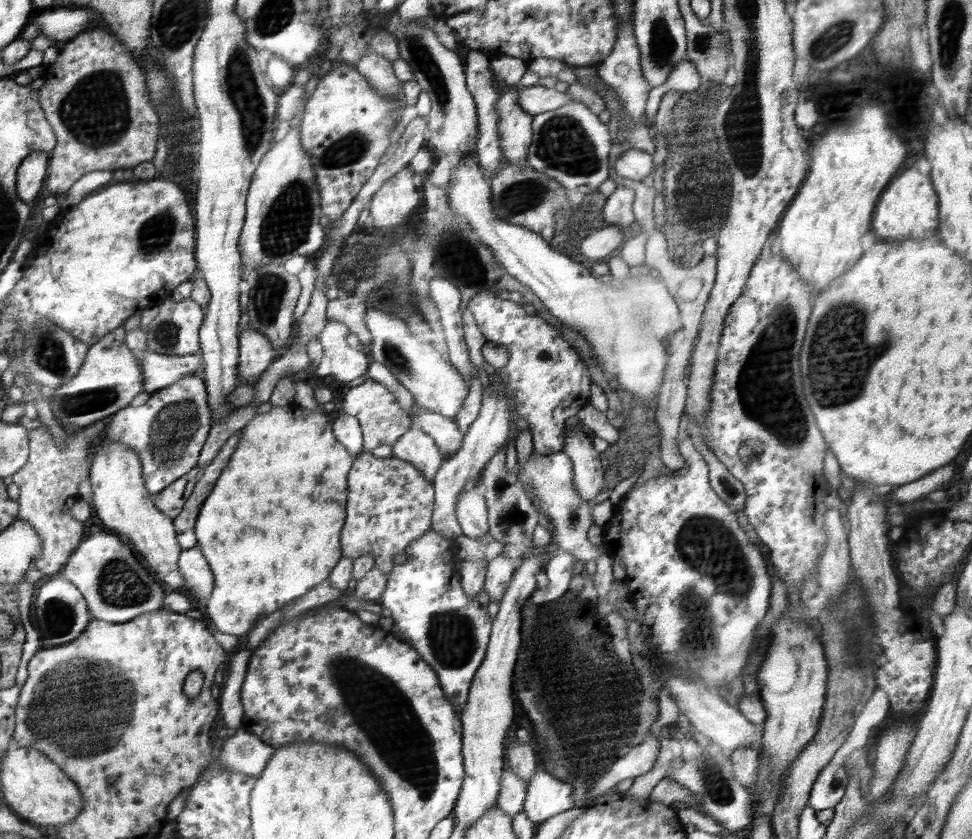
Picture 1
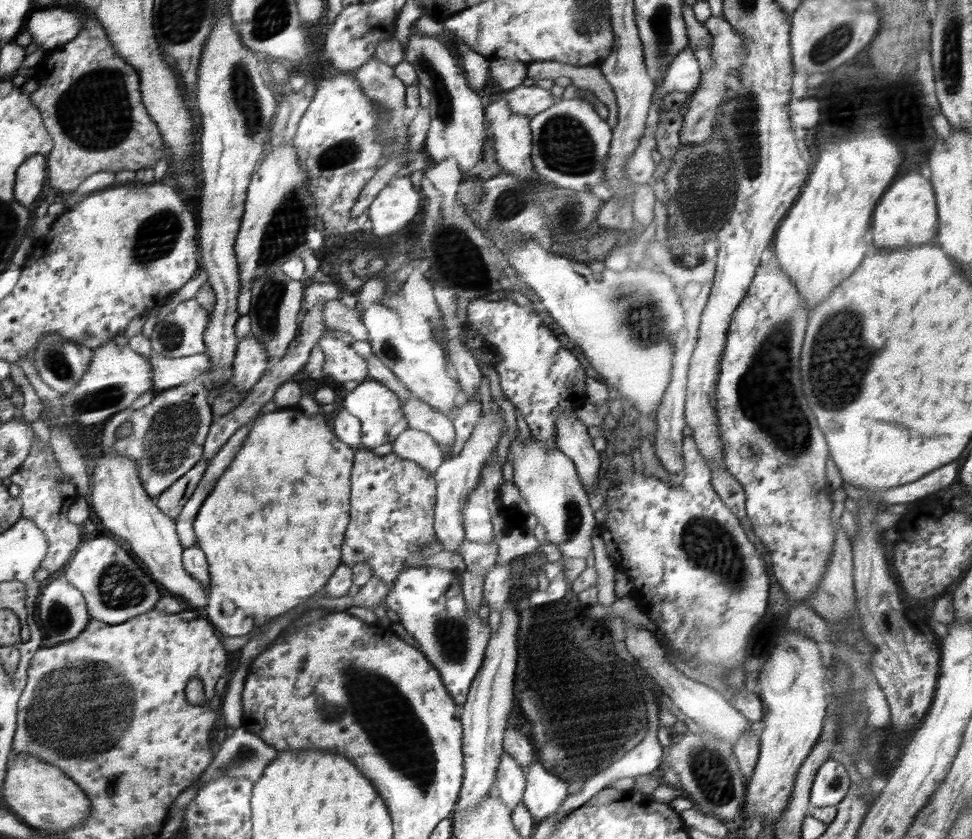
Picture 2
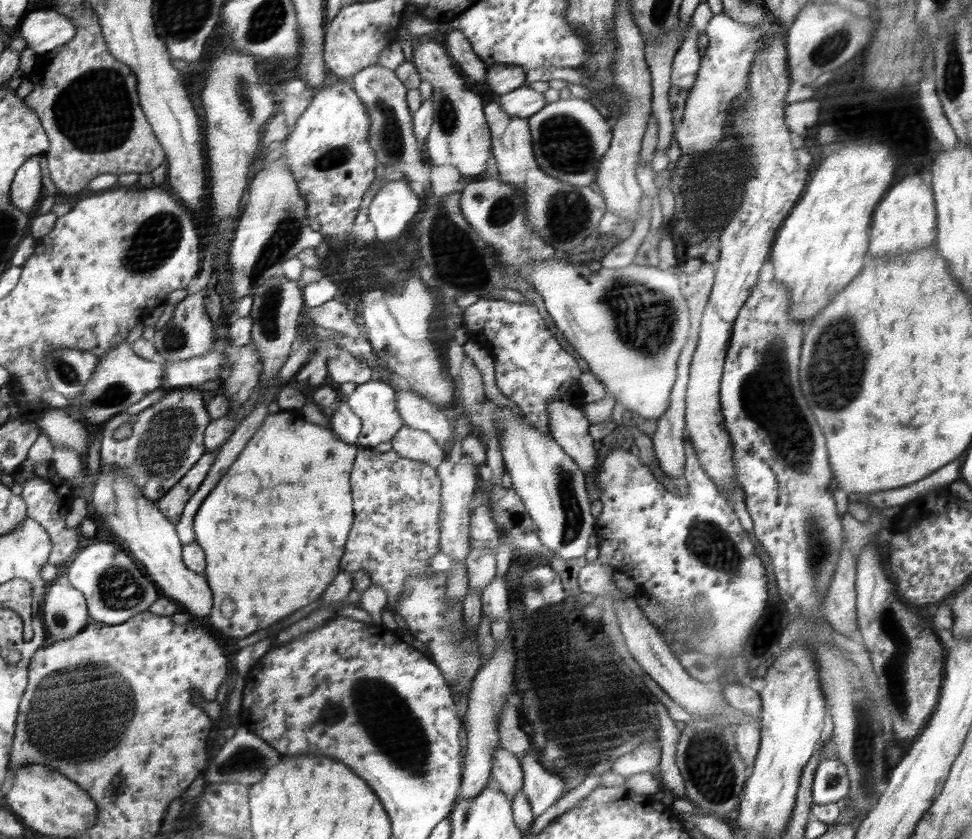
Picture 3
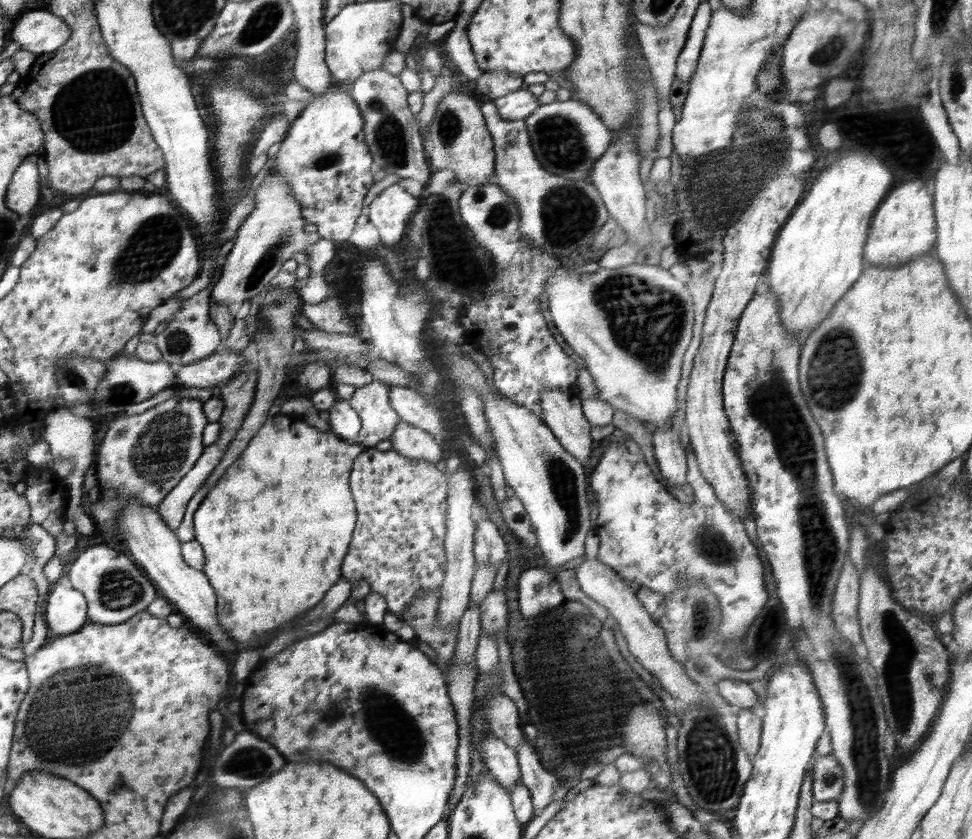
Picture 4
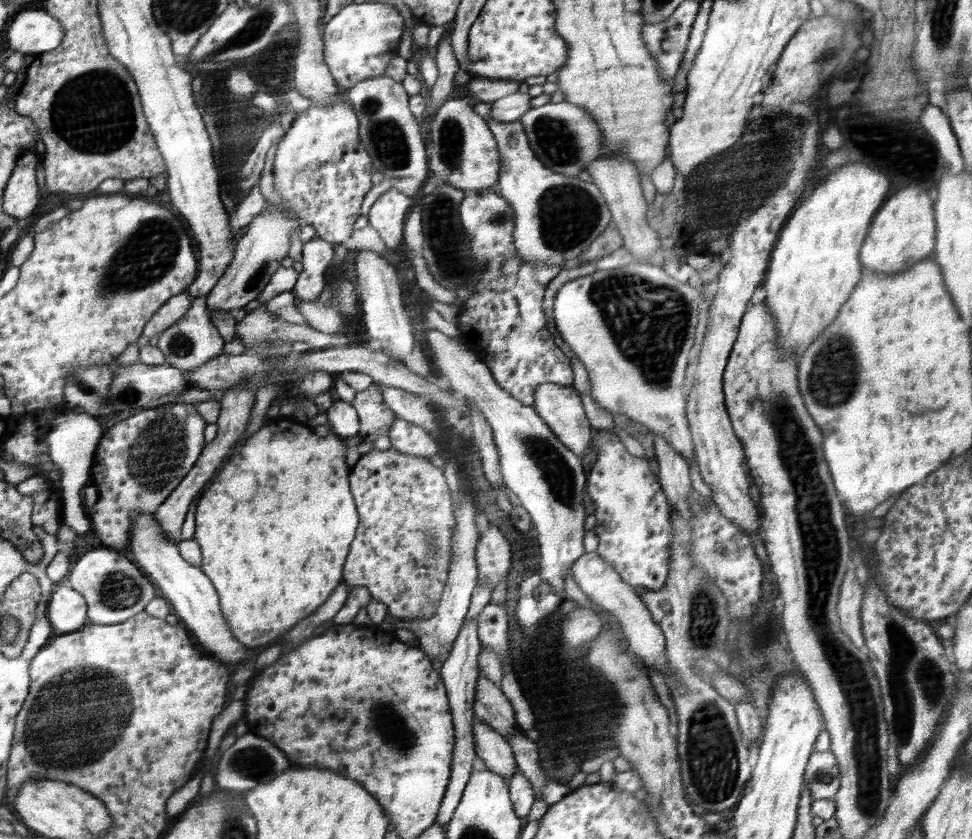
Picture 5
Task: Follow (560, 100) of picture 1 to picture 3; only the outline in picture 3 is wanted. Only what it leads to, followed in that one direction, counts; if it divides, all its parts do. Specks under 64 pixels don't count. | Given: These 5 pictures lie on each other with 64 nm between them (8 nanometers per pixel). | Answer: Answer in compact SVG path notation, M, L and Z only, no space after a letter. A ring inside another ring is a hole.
M528 86L516 88L512 92L500 95L499 102L511 117L526 117L536 115L547 104L544 93Z

